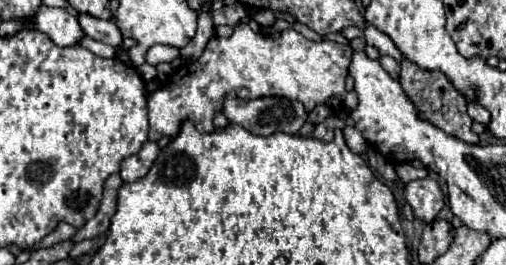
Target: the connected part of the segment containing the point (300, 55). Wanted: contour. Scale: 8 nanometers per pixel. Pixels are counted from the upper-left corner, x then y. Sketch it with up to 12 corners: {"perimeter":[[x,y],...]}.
{"perimeter":[[237,24],[149,96],[149,140],[223,98],[345,106],[353,50]]}

